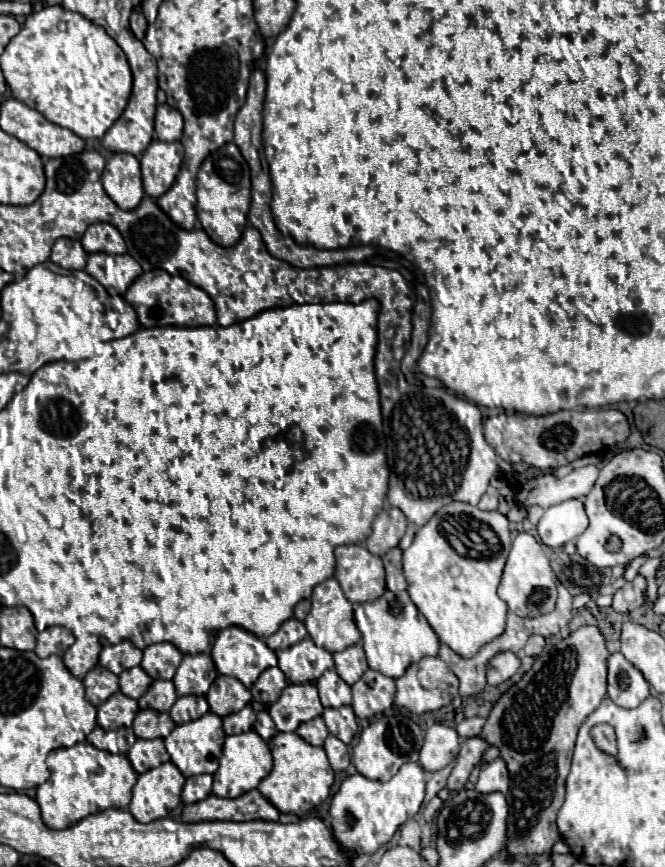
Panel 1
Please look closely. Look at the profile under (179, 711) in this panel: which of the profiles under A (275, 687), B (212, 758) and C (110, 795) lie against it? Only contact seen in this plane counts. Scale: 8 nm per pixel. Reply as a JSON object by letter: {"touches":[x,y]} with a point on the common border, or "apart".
{"A":"apart","B":{"touches":[193,719]},"C":"apart"}

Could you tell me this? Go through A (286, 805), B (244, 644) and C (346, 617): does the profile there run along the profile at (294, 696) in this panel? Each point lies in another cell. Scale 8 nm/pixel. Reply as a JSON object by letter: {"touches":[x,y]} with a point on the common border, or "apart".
{"A":{"touches":[286,732]},"B":"apart","C":"apart"}

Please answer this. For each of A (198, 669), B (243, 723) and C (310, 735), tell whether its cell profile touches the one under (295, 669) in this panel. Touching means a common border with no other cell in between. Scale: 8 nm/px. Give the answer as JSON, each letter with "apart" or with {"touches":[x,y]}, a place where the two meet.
{"A":"apart","B":"apart","C":"apart"}

